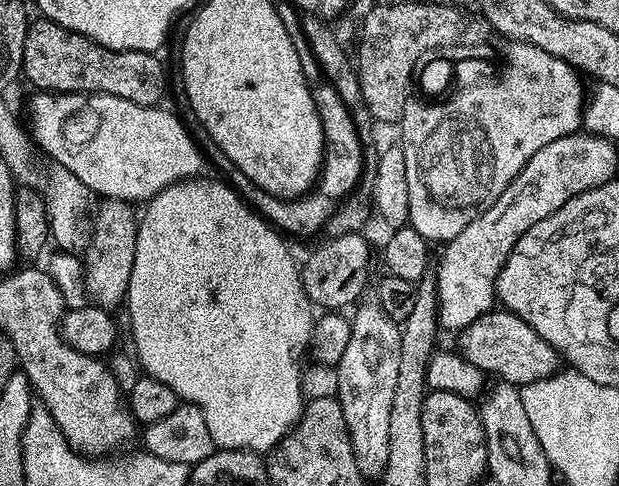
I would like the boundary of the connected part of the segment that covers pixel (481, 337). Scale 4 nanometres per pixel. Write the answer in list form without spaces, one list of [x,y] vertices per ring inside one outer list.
[[[492,309],[477,317],[477,321],[463,328],[458,339],[464,359],[480,367],[488,376],[499,375],[495,377],[504,383],[522,385],[548,379],[561,367],[561,356],[555,347],[549,345],[549,341],[536,333],[521,316],[506,309]]]

